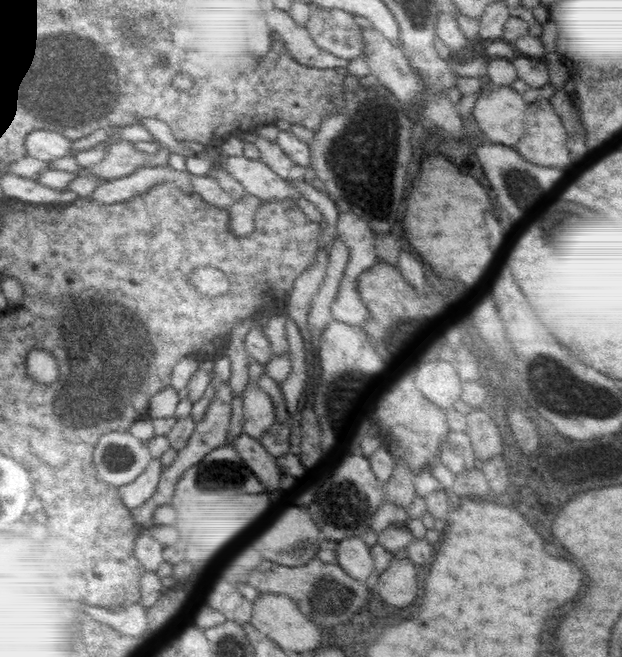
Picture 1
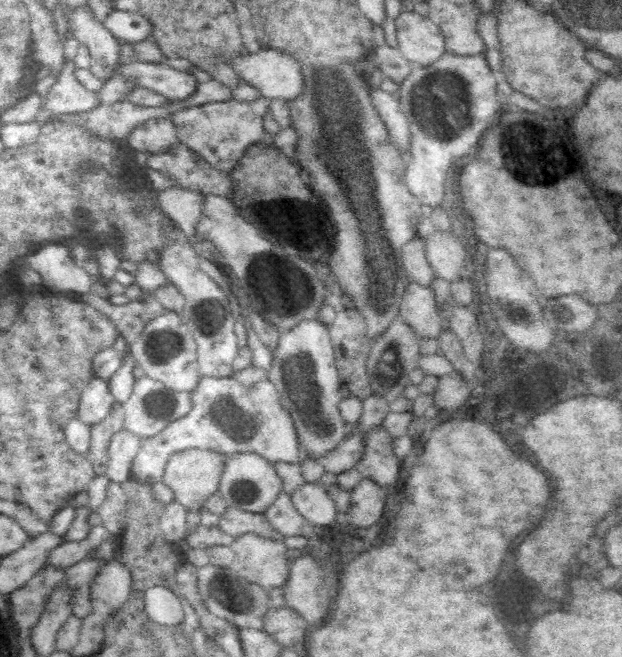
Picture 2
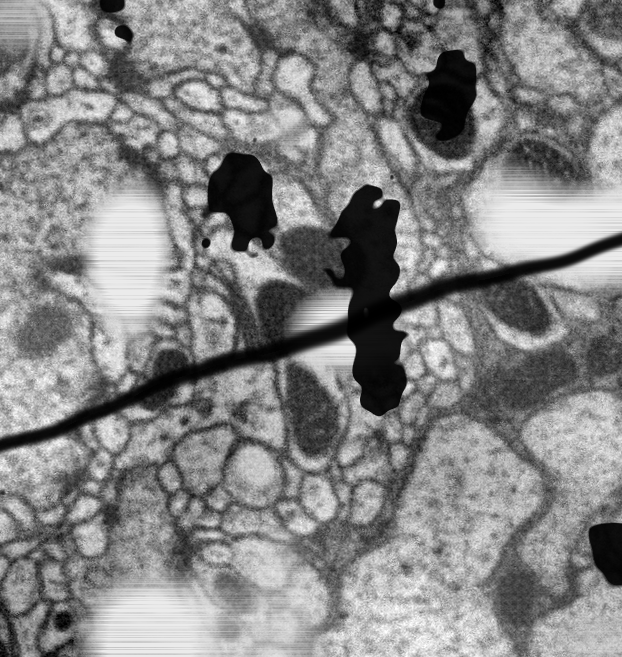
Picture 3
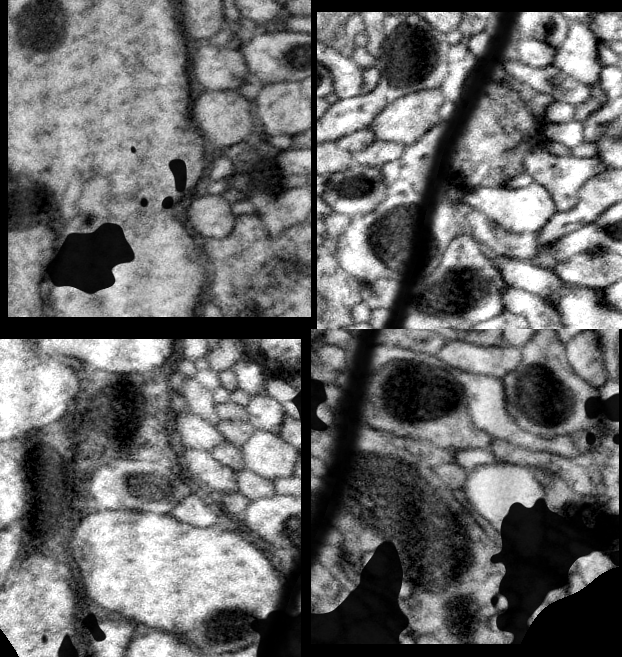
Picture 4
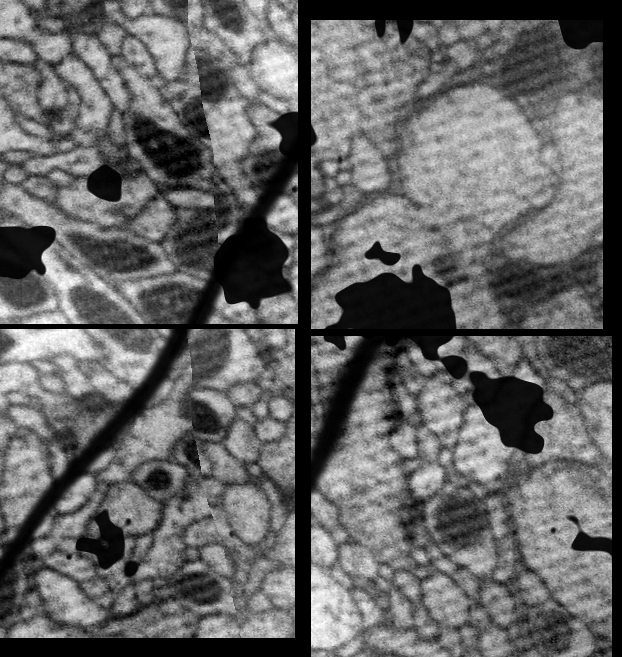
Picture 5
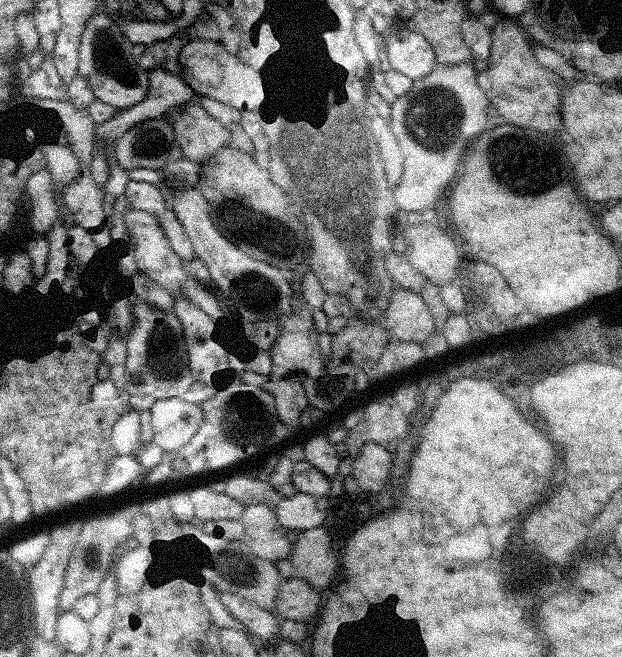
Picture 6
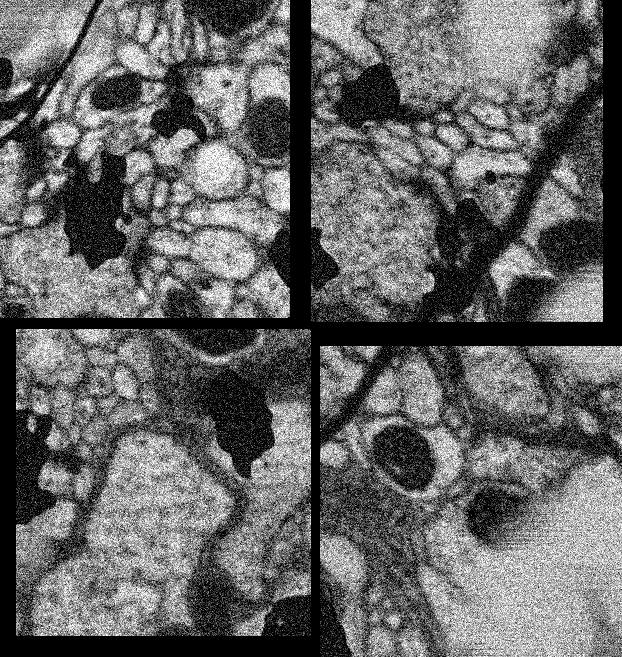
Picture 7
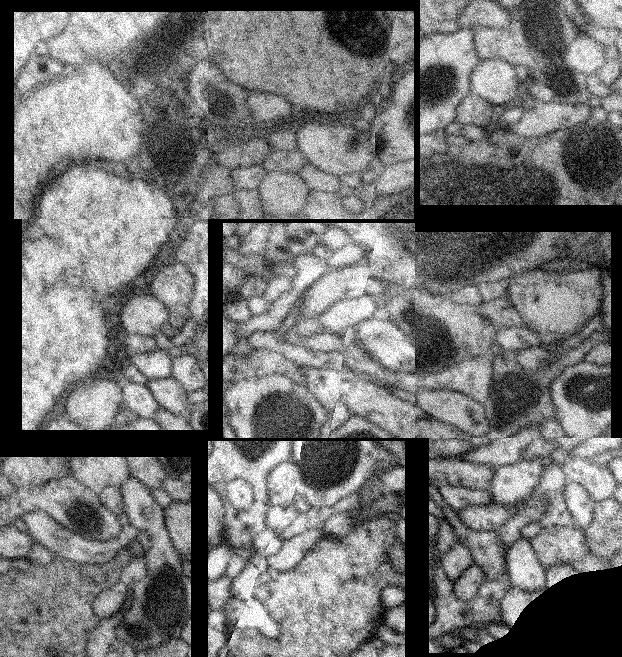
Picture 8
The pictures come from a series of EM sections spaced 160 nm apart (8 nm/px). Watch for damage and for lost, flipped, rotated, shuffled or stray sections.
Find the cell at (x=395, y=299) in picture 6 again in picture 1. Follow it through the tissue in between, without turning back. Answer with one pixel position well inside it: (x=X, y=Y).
(x=437, y=380)

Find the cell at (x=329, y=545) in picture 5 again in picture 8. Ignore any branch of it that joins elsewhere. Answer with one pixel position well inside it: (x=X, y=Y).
(x=359, y=280)

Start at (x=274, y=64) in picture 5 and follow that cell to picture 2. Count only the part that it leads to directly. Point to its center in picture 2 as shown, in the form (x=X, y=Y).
(x=275, y=76)

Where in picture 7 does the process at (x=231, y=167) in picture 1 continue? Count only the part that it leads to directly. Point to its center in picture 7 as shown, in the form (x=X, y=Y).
(x=470, y=167)

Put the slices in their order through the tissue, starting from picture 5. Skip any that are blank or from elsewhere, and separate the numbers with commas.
5, 4, 8, 6, 2, 3, 7, 1

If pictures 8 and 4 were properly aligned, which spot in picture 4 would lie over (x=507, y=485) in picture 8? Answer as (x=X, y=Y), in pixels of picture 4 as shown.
(x=559, y=315)

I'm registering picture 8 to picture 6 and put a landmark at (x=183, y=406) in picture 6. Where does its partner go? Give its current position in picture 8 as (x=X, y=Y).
(x=289, y=468)

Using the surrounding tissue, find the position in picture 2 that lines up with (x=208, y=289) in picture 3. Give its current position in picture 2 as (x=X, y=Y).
(x=202, y=271)

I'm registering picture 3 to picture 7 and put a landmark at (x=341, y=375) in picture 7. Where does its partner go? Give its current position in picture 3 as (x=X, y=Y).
(x=350, y=10)

